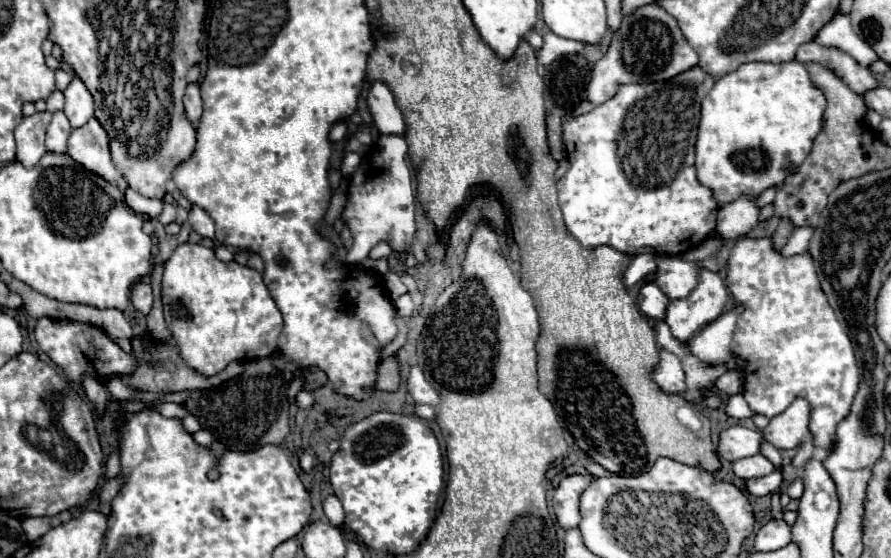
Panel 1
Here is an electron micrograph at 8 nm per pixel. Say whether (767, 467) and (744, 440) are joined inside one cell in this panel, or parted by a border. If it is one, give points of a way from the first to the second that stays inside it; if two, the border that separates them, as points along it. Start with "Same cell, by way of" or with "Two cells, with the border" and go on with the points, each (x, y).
Two cells, with the border (732, 463), (734, 461), (738, 461), (738, 459), (745, 459), (746, 457), (752, 457), (752, 455), (757, 455), (758, 453), (760, 453)

